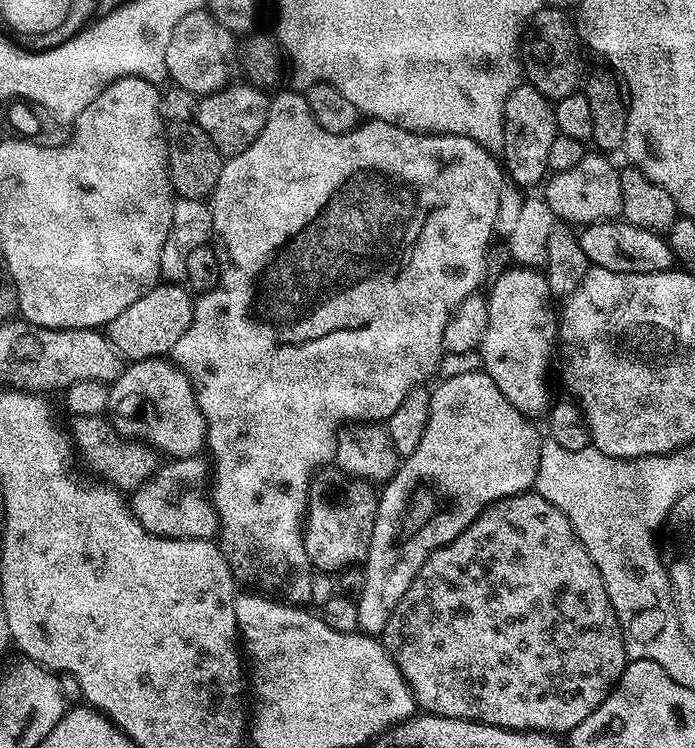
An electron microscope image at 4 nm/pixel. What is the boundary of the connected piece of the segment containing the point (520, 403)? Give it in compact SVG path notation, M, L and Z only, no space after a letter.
M512 266L509 272L504 272L492 284L492 289L486 292L490 322L486 322L486 338L482 338L478 356L484 359L483 371L494 378L494 386L502 390L502 394L519 410L524 417L547 413L550 407L548 400L548 359L553 359L554 345L558 340L558 312L552 304L554 298L548 289L548 283L543 271L523 266Z

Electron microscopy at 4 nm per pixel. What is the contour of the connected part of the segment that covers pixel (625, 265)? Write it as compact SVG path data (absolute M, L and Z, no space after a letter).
M620 218L583 225L578 235L582 254L586 254L593 268L614 270L618 274L650 274L667 272L674 264L672 248L661 233L639 228Z

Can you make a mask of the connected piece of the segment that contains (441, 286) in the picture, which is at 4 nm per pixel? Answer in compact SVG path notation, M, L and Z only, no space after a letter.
M296 90L284 91L277 91L271 97L262 134L258 134L258 138L254 138L242 154L224 160L218 174L218 186L214 186L210 197L210 207L212 231L215 239L220 239L219 247L227 266L221 267L218 282L209 292L199 293L190 326L186 334L178 338L170 356L192 384L204 419L206 452L212 455L210 501L219 520L220 552L232 571L232 579L237 585L244 587L245 584L248 587L245 589L253 593L293 606L304 606L312 596L314 577L304 545L304 527L308 490L319 473L316 471L323 464L331 465L335 461L336 437L341 428L353 422L387 422L390 414L402 406L402 398L435 374L440 356L445 355L442 334L446 334L450 314L454 314L462 298L473 295L479 289L476 287L488 272L488 243L496 232L500 193L505 187L506 176L493 153L487 152L470 138L407 132L405 128L390 122L374 119L361 123L353 132L330 134L314 122L307 95Z

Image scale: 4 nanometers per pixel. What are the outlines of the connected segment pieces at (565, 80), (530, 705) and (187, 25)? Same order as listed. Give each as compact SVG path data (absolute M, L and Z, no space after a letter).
M544 8L534 13L520 42L522 76L553 102L566 98L582 84L580 48L582 40L575 23L568 21L563 8Z
M532 490L495 500L478 514L473 524L466 526L466 530L458 534L458 538L428 555L426 562L422 562L422 570L418 570L406 594L402 594L402 602L394 606L394 614L390 614L390 622L386 622L382 633L382 643L396 663L402 678L408 683L417 709L434 716L479 720L481 724L506 728L510 732L572 732L574 726L582 722L582 718L590 718L590 714L598 710L629 661L628 654L624 651L620 623L606 594L602 574L598 574L598 566L594 566L586 546L582 546L566 514L562 514L562 510L558 510L550 502L546 502L546 498L536 495Z
M208 10L191 12L178 22L178 26L174 26L170 46L166 46L167 79L172 80L175 87L190 90L198 98L208 96L219 88L228 87L237 60L238 40L234 33L220 24Z

